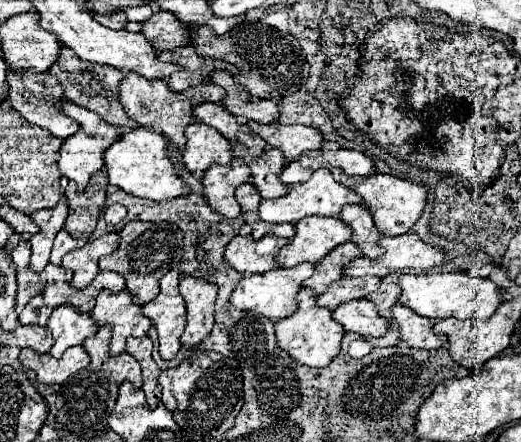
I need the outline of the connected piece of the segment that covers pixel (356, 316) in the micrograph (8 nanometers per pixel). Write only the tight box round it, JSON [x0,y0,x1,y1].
[334,299,388,337]

